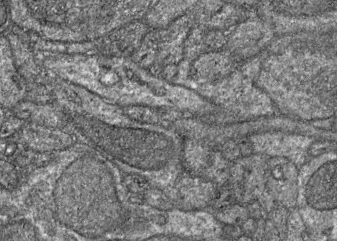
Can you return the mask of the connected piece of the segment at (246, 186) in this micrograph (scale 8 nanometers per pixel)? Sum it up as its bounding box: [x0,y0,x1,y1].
[228,153,277,215]

